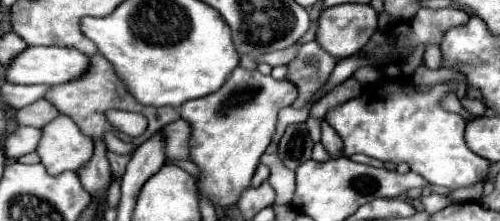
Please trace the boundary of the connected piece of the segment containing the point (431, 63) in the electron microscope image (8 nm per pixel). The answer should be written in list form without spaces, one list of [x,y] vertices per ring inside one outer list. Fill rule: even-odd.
[[[439,47],[425,49],[425,57],[423,59],[425,59],[425,65],[429,69],[437,69],[441,65],[441,51],[439,51]]]

